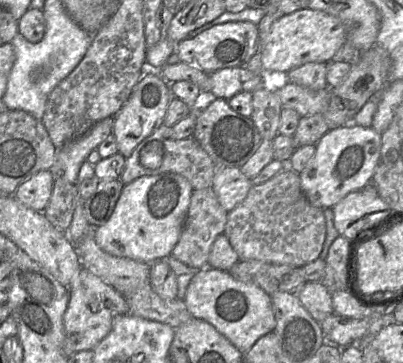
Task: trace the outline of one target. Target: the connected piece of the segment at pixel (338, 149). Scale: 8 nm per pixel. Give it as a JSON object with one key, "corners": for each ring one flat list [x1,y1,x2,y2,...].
{"corners":[[354,125,330,129,315,144,315,154,299,173,301,190,319,208,332,208,347,194,359,191,372,179,381,161,381,134,371,127]]}

